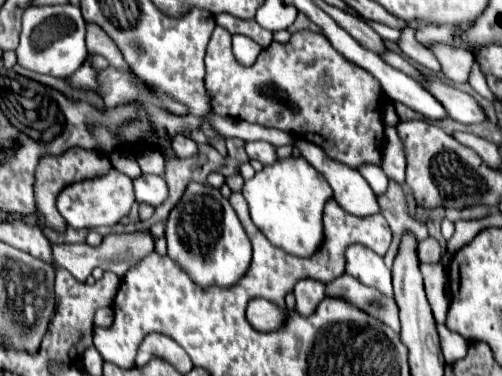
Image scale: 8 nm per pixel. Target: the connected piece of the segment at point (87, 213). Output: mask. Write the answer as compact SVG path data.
M110 170L106 176L100 176L100 178L70 184L58 196L58 212L64 216L68 226L76 230L80 228L94 230L98 226L114 226L120 218L128 216L132 204L134 204L132 180L120 174L118 170Z

